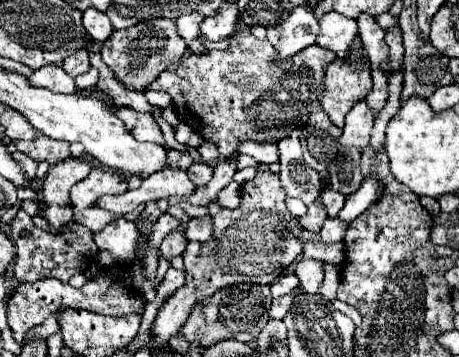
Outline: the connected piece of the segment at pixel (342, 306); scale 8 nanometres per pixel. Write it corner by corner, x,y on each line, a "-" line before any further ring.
335,299
335,301
333,301
333,305
335,305
341,313
345,313
347,317
351,317
351,319
353,319
353,323
355,323
355,327
359,327
359,325
361,325
361,315
359,315
359,311
357,311
355,307
351,307
351,305
347,305
347,303
339,301
339,299

